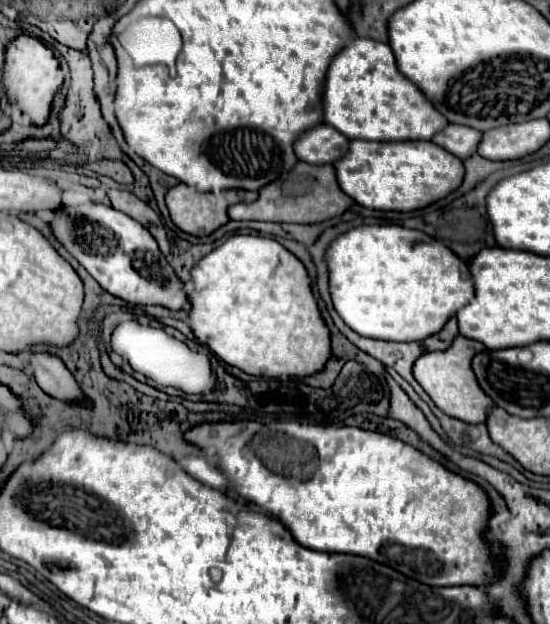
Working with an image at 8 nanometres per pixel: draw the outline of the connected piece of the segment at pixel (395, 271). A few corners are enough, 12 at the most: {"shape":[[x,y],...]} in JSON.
{"shape":[[363,224],[327,246],[337,314],[423,340],[473,298],[425,232]]}

